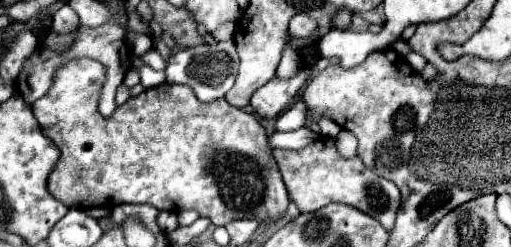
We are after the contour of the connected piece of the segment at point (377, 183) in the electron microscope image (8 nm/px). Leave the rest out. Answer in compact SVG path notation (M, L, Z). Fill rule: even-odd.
M321 136L313 144L299 150L273 150L273 158L277 160L289 198L297 204L299 212L315 212L327 204L339 202L373 216L387 230L391 230L391 226L395 224L395 214L401 204L399 188L391 180L375 176L369 168L363 166L357 156L343 158L333 138Z

